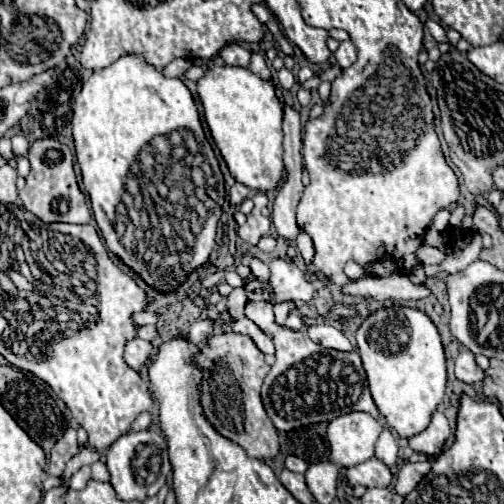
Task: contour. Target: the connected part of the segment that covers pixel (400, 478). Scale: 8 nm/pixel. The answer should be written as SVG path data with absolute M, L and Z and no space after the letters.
M425 460L419 464L405 462L397 472L397 482L395 482L397 494L407 496L409 492L413 492L417 488L417 484L421 482L421 478L425 478L431 472L431 464L433 464L433 460Z

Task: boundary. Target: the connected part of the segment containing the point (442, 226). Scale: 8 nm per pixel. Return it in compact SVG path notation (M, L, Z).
M442 209L434 216L429 229L435 229L440 232L444 232L450 219L450 212L446 209Z

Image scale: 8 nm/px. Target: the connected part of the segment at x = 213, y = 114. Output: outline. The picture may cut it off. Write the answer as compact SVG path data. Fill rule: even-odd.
M211 66L197 80L197 94L203 104L203 116L231 176L247 188L269 192L277 188L285 174L283 166L283 106L275 90L251 70L239 66Z

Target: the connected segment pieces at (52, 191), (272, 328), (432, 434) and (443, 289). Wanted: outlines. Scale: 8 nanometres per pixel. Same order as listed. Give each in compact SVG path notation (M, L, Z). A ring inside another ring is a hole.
M53 138L35 140L29 146L27 154L31 162L31 172L25 178L27 184L19 190L19 198L23 206L35 214L43 222L69 222L69 224L89 224L91 212L85 202L85 194L77 186L77 178L73 172L73 154L69 148Z
M249 302L245 306L245 316L249 316L275 344L275 364L265 376L261 388L261 400L267 416L279 432L289 432L299 426L309 426L317 422L329 422L341 414L355 410L371 414L377 422L385 424L381 418L367 386L367 376L357 350L339 352L327 350L313 342L305 332L295 332L287 326L275 324L273 306L269 302ZM307 358L313 360L309 362Z
M435 412L431 418L431 424L421 434L409 438L409 446L415 452L423 452L427 456L437 456L437 454L441 454L449 436L451 436L451 428L449 428L447 418L441 412Z
M437 277L427 278L425 284L431 289L432 293L439 300L446 314L450 314L447 287L443 281Z

